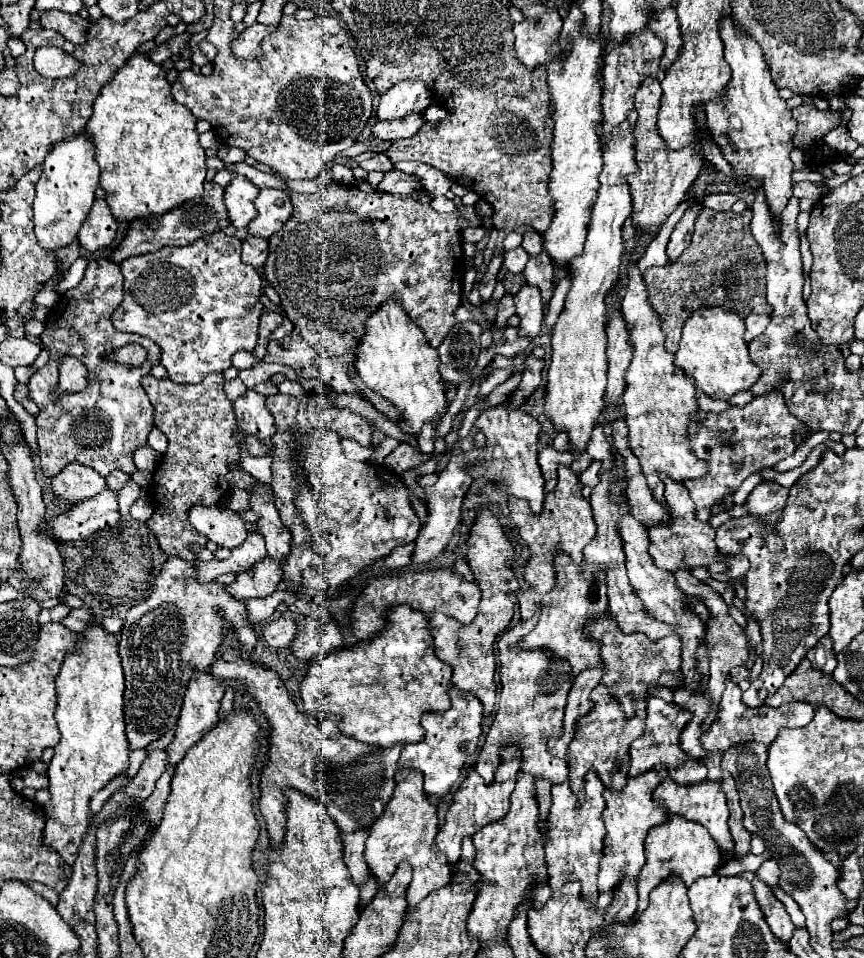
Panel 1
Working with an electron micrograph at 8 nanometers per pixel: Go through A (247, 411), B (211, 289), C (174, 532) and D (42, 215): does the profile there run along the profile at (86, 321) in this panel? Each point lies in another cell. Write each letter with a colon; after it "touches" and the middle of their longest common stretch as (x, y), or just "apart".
A: apart
B: touches (130, 332)
C: touches (148, 398)
D: apart

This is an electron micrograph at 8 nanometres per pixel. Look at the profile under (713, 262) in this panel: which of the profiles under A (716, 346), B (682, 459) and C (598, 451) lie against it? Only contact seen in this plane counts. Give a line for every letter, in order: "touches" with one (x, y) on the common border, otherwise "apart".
A: touches (701, 307)
B: touches (657, 314)
C: apart

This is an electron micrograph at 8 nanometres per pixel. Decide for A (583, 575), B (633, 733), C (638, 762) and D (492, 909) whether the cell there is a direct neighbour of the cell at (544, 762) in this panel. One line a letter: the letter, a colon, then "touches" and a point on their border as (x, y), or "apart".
A: touches (544, 648)
B: touches (568, 771)
C: apart
D: touches (528, 773)

